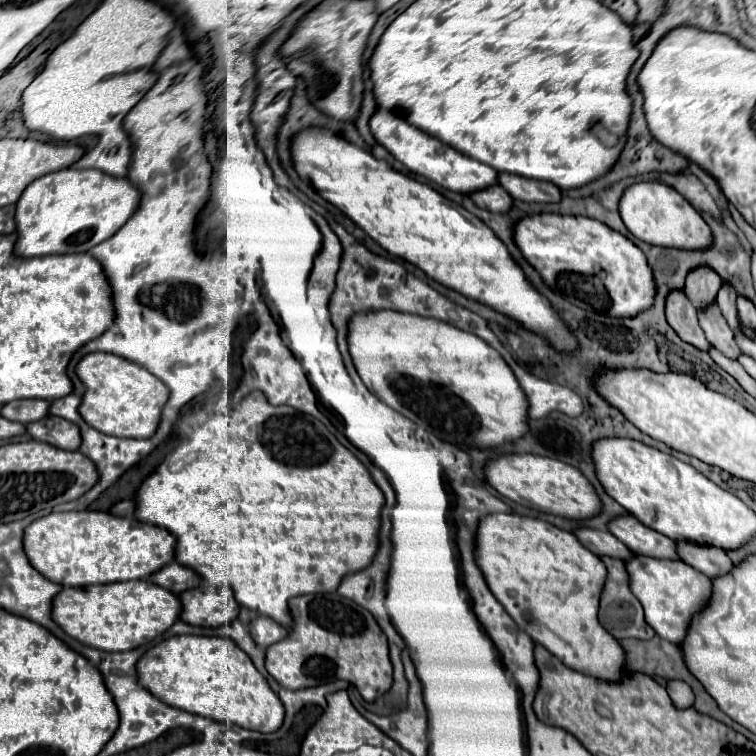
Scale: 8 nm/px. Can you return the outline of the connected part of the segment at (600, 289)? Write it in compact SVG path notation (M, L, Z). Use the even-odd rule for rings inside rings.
M531 215L517 223L515 243L523 251L525 259L541 273L543 281L555 293L563 295L563 299L581 309L591 307L609 317L637 317L641 311L653 307L655 279L645 253L605 223L571 215Z

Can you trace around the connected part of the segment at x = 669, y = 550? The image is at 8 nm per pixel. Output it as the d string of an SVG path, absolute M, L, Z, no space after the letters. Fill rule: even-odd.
M633 515L619 517L619 519L611 521L609 529L613 535L617 535L619 541L623 541L637 555L647 555L647 557L655 557L655 559L677 559L679 561L677 543L673 539L645 527Z

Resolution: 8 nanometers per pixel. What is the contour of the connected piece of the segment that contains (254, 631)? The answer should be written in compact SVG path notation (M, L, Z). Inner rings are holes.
M257 617L251 623L249 631L251 631L251 637L255 639L255 643L259 643L259 647L263 647L263 649L267 649L269 645L281 641L289 633L287 627L275 623L271 617Z

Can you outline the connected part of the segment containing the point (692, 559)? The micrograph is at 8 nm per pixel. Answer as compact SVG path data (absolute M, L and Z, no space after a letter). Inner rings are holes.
M679 543L679 555L687 565L695 567L697 571L705 573L711 579L727 575L735 567L733 561L727 557L727 553L717 547Z

